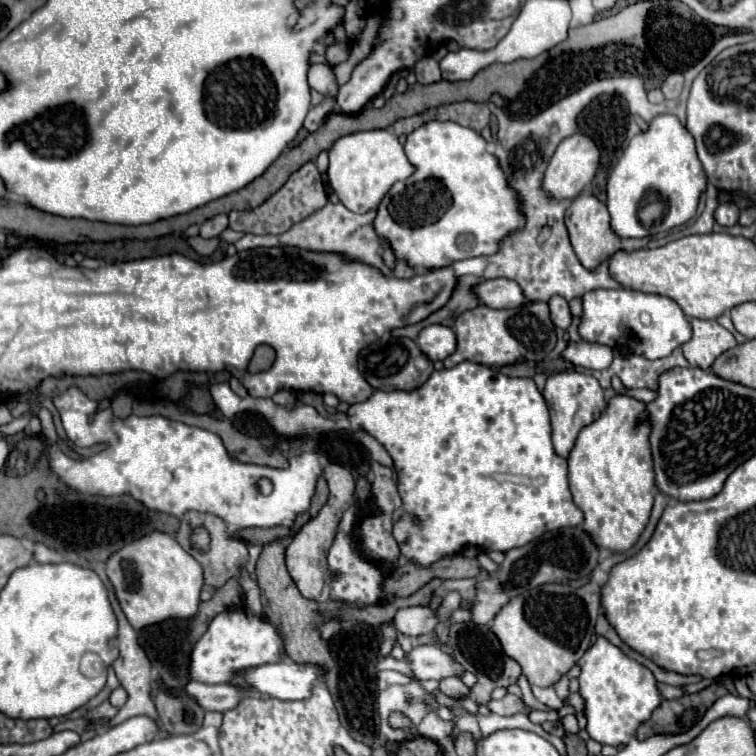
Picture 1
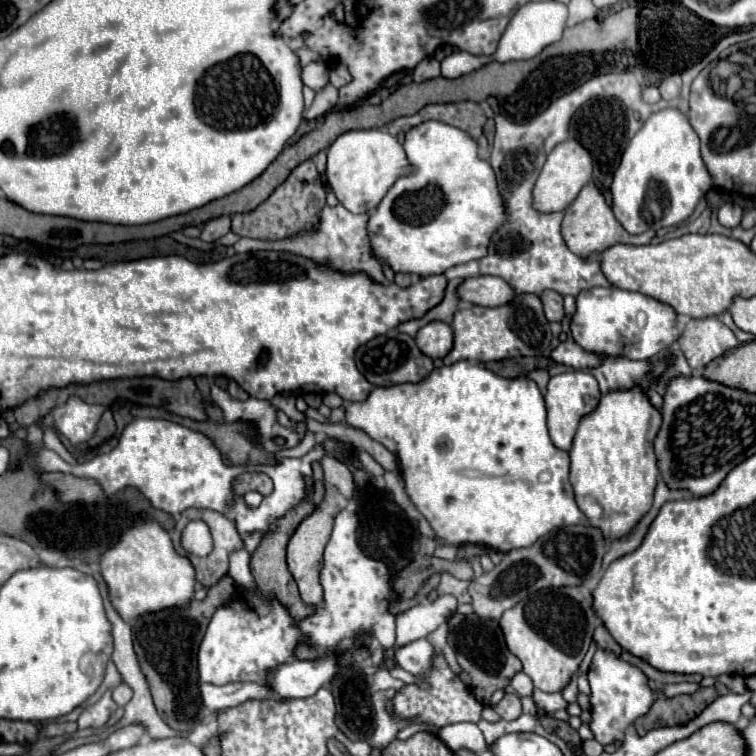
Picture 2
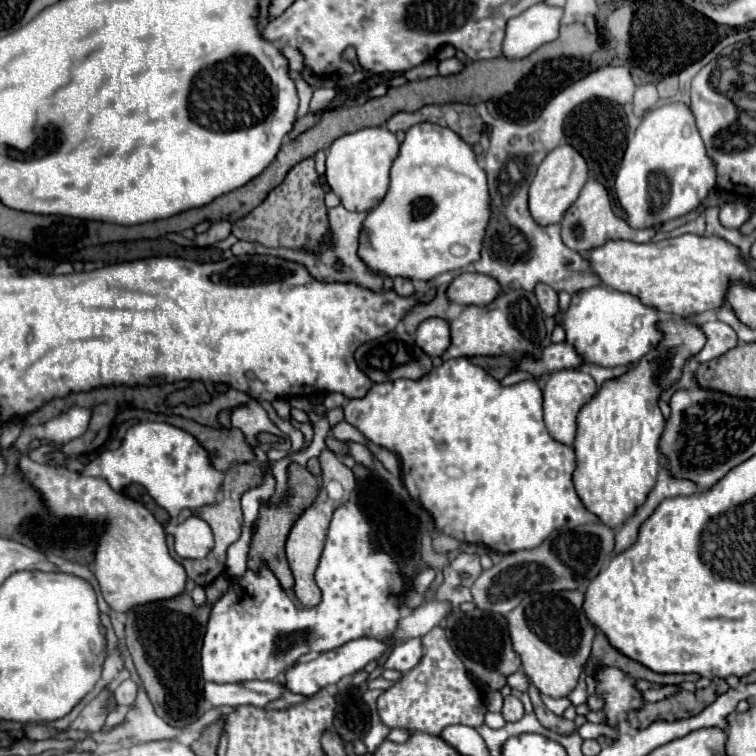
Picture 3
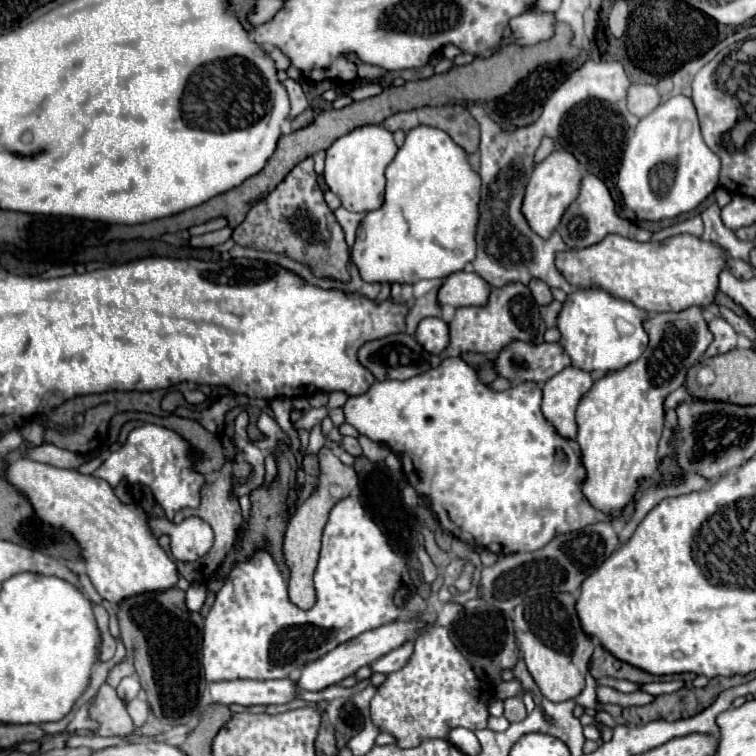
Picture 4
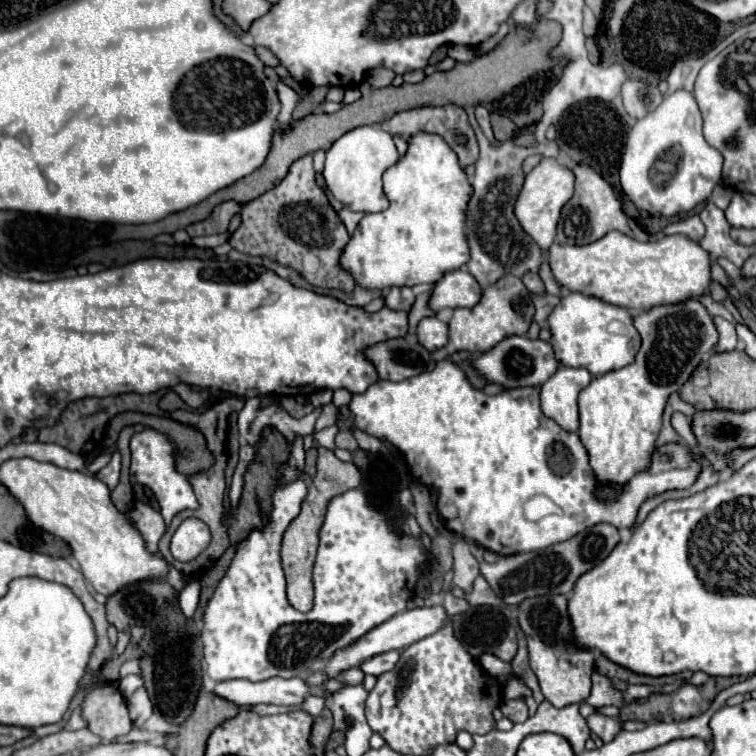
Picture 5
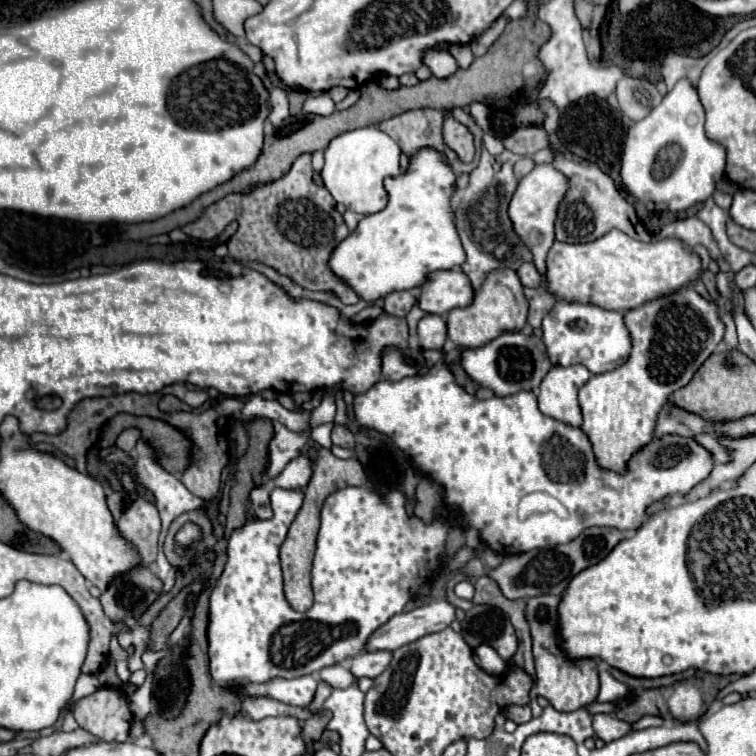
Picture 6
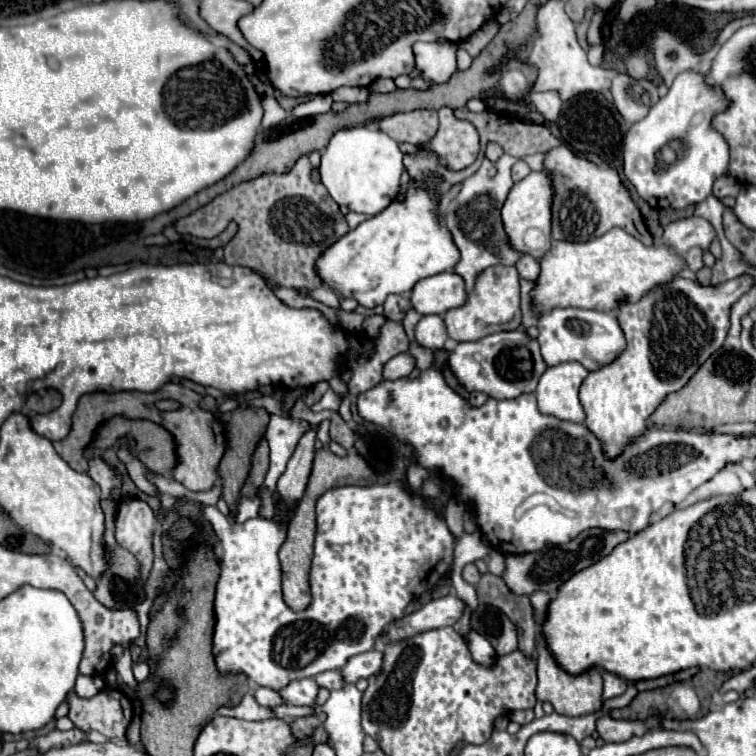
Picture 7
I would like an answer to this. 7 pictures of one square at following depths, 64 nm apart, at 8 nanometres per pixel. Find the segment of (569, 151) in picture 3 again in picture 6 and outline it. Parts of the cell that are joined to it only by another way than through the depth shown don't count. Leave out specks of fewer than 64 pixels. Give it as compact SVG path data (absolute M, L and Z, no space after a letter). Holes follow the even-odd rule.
M542 164L542 166L536 166L528 176L524 176L518 182L518 188L508 206L508 216L516 228L516 234L520 236L520 240L524 240L524 244L528 244L528 250L534 254L534 264L541 273L544 284L546 284L546 252L554 242L556 208L566 188L568 188L566 178L558 170L554 170L552 164Z

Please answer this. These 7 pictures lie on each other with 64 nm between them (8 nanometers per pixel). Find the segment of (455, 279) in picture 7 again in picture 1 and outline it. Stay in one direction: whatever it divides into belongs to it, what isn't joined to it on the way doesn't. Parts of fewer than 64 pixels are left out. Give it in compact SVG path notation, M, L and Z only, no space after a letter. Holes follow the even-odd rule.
M496 278L496 280L480 280L472 294L490 308L516 308L528 302L520 290L520 286L508 278Z

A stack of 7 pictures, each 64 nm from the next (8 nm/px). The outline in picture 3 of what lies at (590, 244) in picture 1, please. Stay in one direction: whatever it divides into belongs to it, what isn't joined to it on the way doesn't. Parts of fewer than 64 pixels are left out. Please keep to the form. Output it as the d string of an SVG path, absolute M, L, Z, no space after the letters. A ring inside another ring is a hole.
M588 180L586 186L582 188L582 196L578 196L578 200L564 214L562 240L574 252L584 254L584 252L588 252L596 246L602 246L606 240L612 240L612 238L626 238L626 240L632 240L632 242L650 242L654 238L654 230L634 230L634 228L630 228L622 218L618 218L612 212L612 202L610 202L608 190L600 182Z

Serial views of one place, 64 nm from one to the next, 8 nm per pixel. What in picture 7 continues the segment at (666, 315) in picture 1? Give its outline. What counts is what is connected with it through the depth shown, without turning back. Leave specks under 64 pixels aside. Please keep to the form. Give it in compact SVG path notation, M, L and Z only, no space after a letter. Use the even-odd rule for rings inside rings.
M556 308L538 320L538 344L542 350L542 358L548 366L562 362L578 362L588 370L598 370L608 364L624 350L626 340L618 326L614 312L598 312L598 310L580 310L580 308Z

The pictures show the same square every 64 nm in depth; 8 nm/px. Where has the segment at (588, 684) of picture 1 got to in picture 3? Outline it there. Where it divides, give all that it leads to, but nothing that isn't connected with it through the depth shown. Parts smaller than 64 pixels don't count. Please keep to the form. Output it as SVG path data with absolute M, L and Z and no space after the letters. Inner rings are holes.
M600 668L596 674L598 680L598 692L604 696L604 712L608 716L608 724L612 728L618 726L618 720L622 714L626 714L632 708L642 708L644 700L640 692L632 686L632 678L628 678L618 668Z

